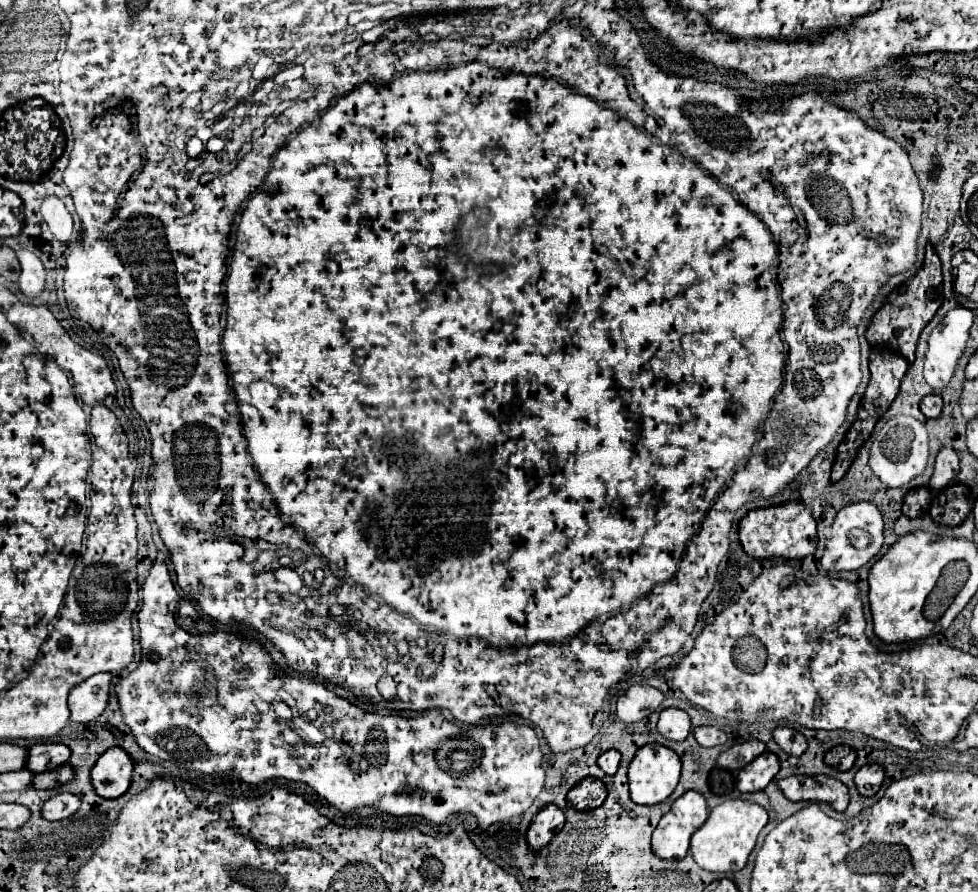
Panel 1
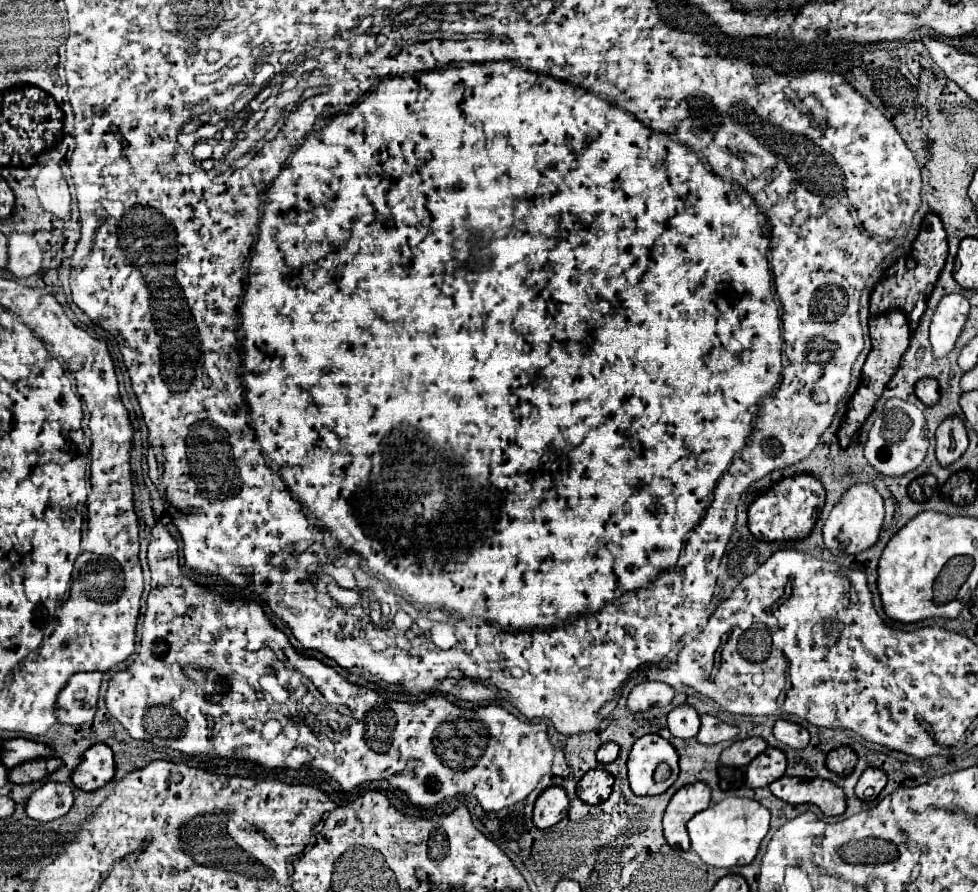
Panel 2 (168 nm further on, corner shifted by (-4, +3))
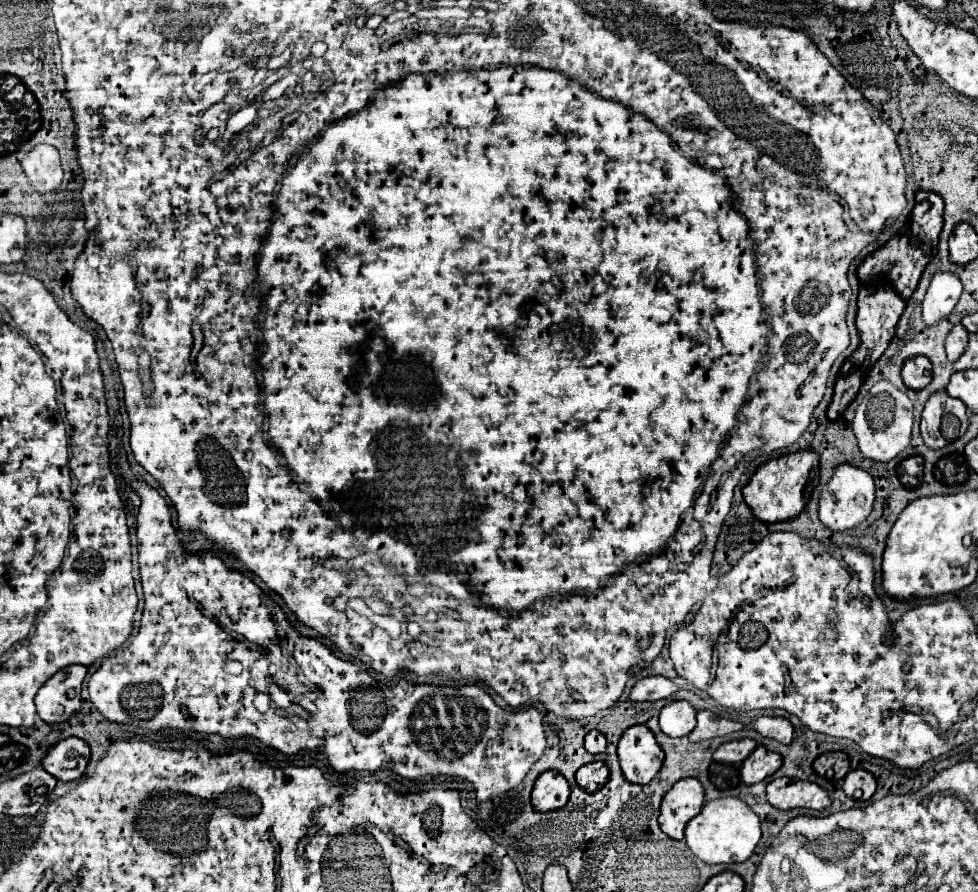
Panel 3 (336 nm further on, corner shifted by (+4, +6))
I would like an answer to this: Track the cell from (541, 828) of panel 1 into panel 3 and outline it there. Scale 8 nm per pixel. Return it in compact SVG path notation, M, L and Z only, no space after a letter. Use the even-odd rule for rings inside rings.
M558 771L542 773L532 789L532 807L540 813L560 809L568 803L570 789L568 781Z

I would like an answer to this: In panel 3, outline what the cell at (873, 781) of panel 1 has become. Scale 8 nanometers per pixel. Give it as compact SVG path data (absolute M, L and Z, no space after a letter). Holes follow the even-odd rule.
M856 769L856 771L850 771L846 777L844 777L844 785L842 785L844 793L850 797L850 799L858 799L858 801L868 801L874 791L876 791L876 779L870 771L866 769Z

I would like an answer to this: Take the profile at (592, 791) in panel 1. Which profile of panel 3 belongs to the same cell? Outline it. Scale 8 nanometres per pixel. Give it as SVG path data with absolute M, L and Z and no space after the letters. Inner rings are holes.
M588 763L576 771L576 783L586 793L596 793L608 781L608 767L604 763Z

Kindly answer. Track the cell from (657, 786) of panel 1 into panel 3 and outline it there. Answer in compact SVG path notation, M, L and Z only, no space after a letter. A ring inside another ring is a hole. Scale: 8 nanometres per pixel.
M634 725L624 731L618 743L618 757L624 779L634 785L648 785L664 763L664 751L646 725Z

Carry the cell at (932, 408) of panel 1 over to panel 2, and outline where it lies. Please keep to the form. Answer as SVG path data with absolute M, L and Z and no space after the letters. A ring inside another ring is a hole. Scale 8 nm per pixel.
M920 378L920 382L916 382L916 386L914 386L914 392L916 392L918 400L922 400L928 406L936 404L938 398L940 398L940 390L938 390L936 378Z

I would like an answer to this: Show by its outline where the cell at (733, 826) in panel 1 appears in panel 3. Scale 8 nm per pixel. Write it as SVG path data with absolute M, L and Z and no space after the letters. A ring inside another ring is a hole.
M722 797L704 803L702 811L686 825L686 845L704 863L738 863L746 861L760 841L758 815L736 797Z

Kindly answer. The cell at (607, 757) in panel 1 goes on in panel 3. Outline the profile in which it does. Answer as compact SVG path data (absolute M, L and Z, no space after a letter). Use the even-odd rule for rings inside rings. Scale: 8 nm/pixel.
M590 731L586 735L586 749L590 753L602 753L606 749L606 737L602 733L598 733L598 731Z

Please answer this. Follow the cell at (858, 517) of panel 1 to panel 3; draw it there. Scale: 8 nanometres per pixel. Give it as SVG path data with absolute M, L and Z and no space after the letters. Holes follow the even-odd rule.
M840 465L820 495L820 521L830 531L850 531L860 525L874 505L874 479L852 465Z

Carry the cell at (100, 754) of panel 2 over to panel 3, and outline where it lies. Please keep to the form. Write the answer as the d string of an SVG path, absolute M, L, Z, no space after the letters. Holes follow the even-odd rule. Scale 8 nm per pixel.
M78 737L56 743L42 759L44 769L58 781L78 781L84 777L90 761L90 747Z

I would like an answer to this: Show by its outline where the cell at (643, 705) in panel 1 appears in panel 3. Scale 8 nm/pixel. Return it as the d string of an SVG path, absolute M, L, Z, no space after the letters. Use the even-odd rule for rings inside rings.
M644 677L636 681L636 685L630 689L632 701L658 701L668 699L678 691L678 687L666 679L666 677Z

